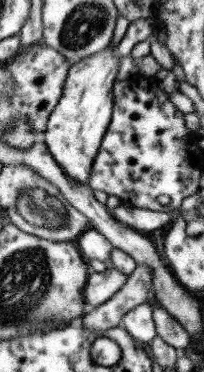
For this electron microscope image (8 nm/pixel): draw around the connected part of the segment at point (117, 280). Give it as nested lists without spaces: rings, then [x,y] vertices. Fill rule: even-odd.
[[[108,267],[105,271],[90,270],[84,288],[85,307],[94,309],[107,302],[125,283],[127,275],[116,267]]]

